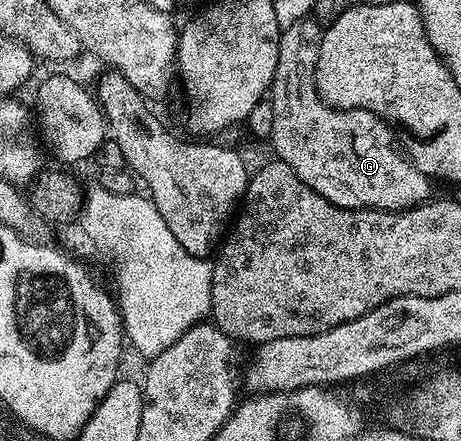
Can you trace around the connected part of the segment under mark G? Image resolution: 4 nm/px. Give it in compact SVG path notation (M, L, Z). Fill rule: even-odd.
M315 18L298 20L293 22L293 26L280 31L277 70L269 93L273 108L269 144L275 147L274 155L286 162L301 182L338 208L378 208L381 212L406 212L409 208L426 204L433 196L432 177L419 172L415 163L400 151L392 125L364 108L335 108L321 98L315 81L315 67L323 33L320 21Z

